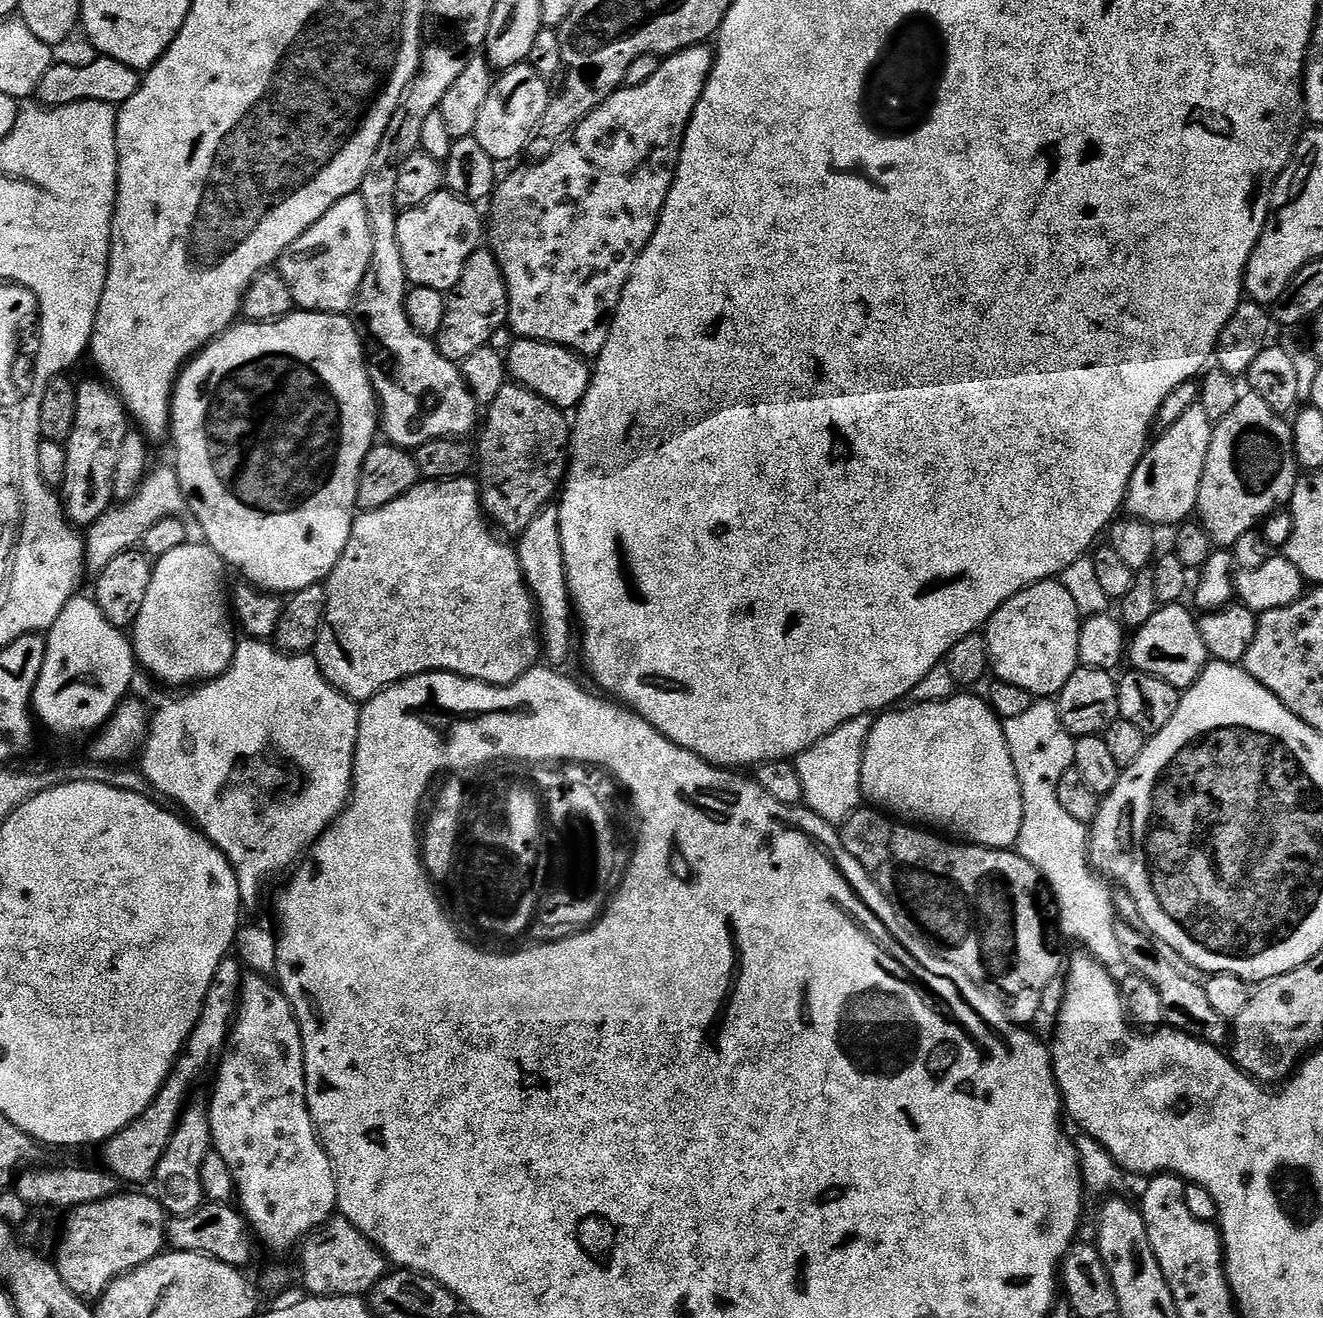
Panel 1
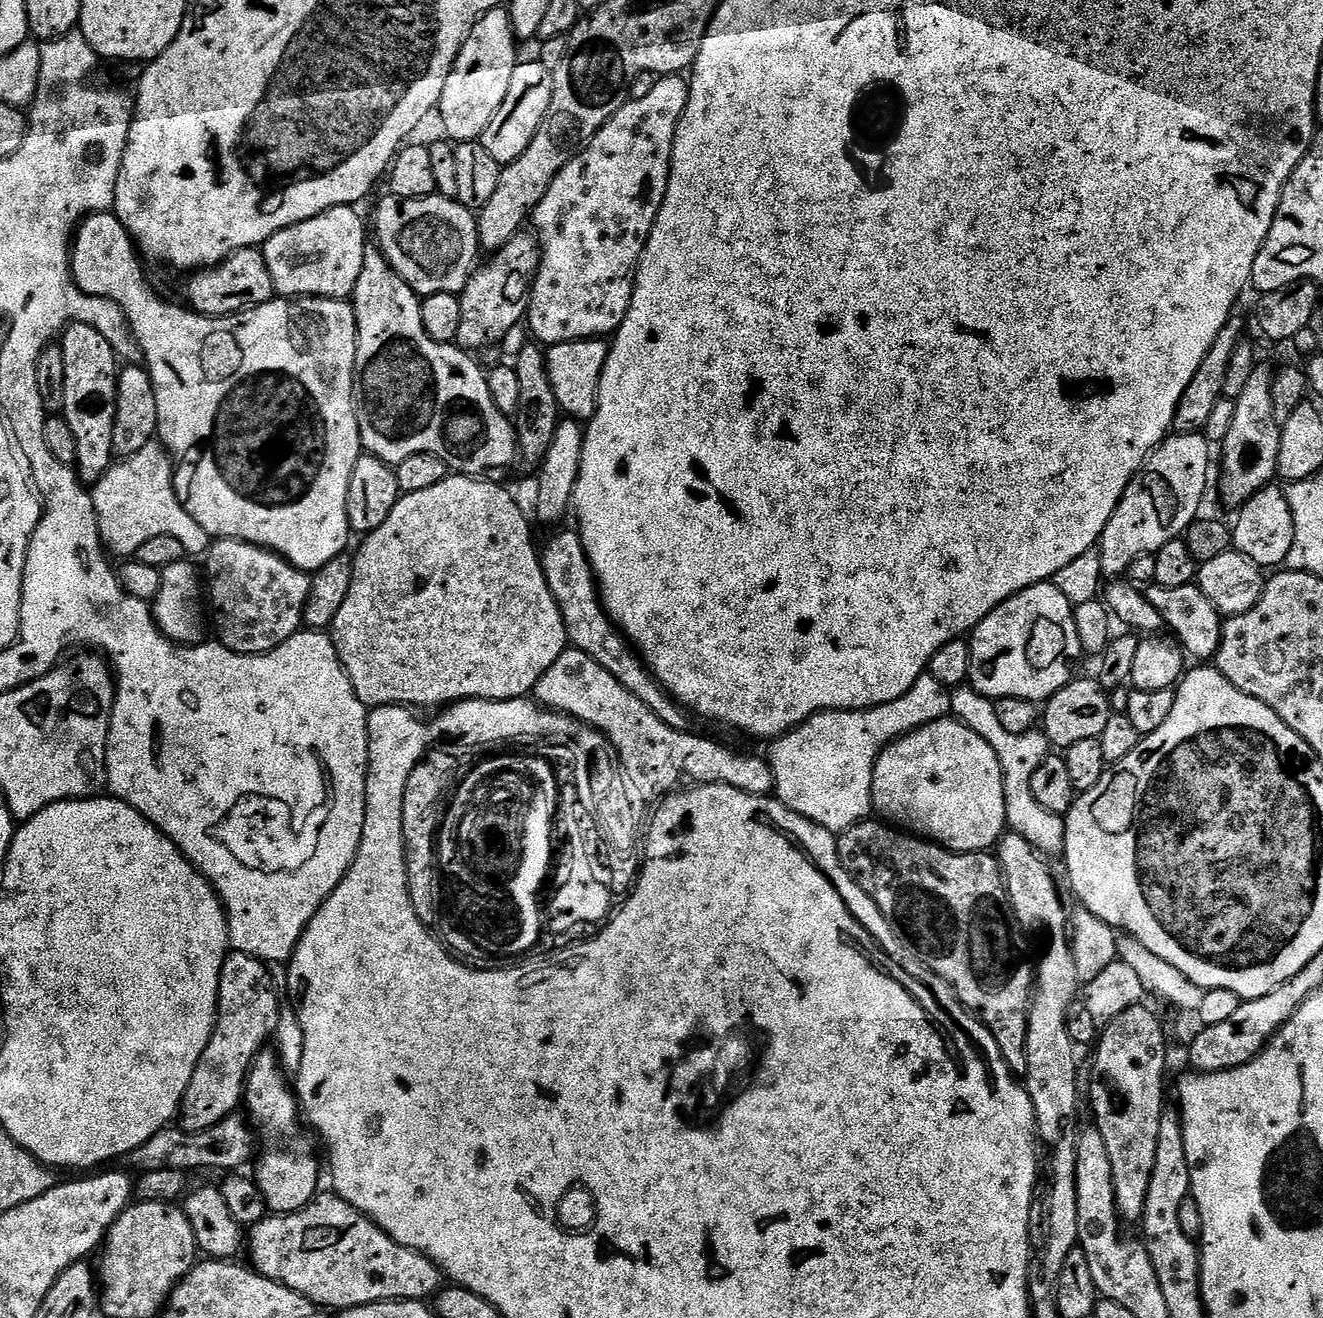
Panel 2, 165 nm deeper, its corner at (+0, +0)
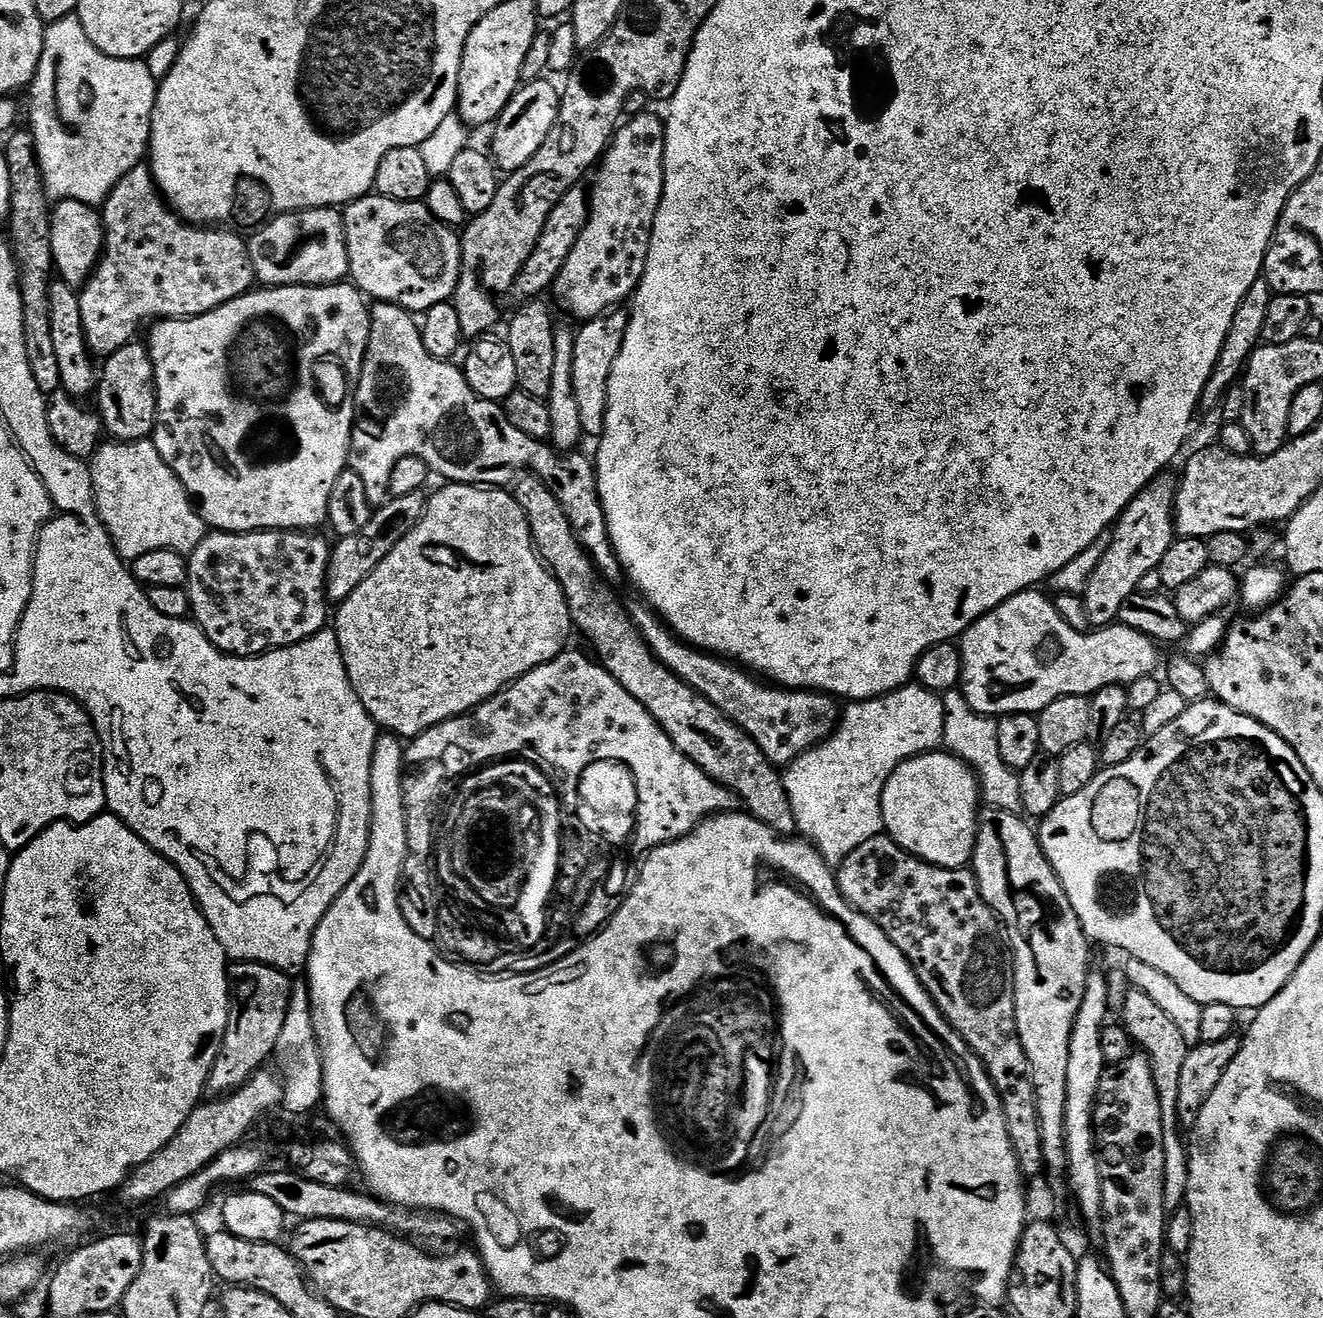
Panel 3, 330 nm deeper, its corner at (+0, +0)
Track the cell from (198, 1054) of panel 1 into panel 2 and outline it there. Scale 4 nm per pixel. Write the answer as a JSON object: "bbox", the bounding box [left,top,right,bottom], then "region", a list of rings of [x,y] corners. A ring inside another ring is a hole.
{"bbox":[178,951,281,1131],"region":[[[229,951],[228,957],[224,959],[218,986],[216,1025],[206,1050],[202,1050],[202,1058],[198,1058],[198,1066],[194,1066],[194,1078],[190,1078],[190,1086],[186,1086],[186,1094],[180,1103],[178,1124],[183,1131],[210,1130],[210,1126],[218,1126],[218,1122],[233,1115],[241,1107],[244,1099],[244,1083],[248,1081],[248,1071],[251,1070],[258,1053],[267,1045],[264,1043],[275,1037],[280,1000],[281,995],[276,990],[275,982],[269,972],[269,965],[265,961],[257,960],[250,954]]]}

